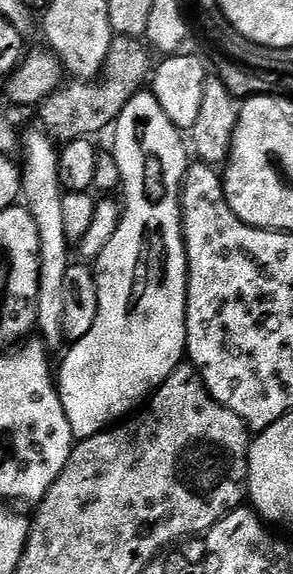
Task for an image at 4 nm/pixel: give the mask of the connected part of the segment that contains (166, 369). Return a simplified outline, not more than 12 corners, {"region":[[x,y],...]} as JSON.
{"region":[[141,90],[115,120],[122,219],[56,397],[78,440],[184,362],[187,151]]}

